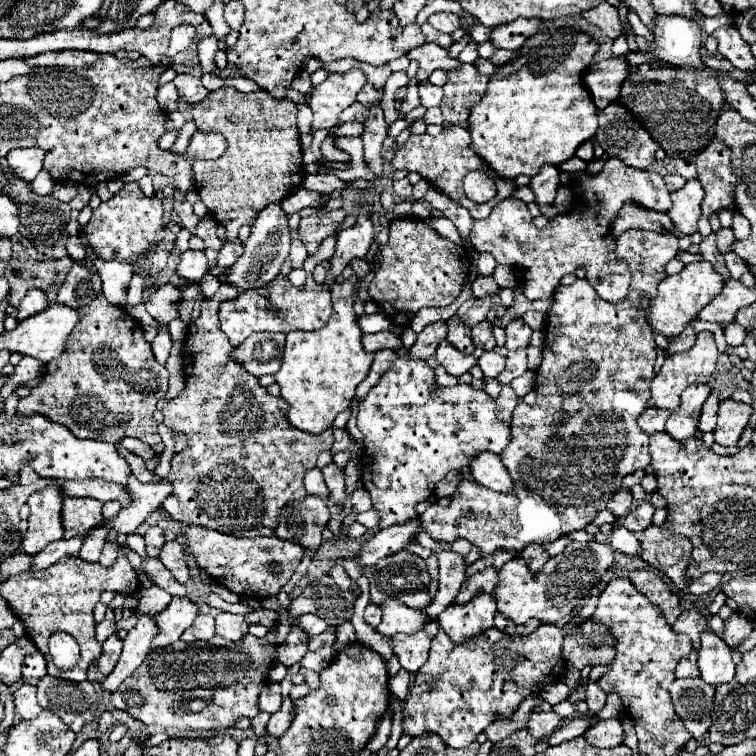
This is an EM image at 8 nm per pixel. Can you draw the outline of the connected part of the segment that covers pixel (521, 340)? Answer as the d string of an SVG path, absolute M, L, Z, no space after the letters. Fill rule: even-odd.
M513 320L511 324L507 324L505 332L507 332L507 342L505 342L507 350L527 348L529 340L531 340L531 334L533 334L533 330L521 320Z

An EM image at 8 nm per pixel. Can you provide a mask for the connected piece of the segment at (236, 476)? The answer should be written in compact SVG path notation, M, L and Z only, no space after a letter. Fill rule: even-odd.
M221 282L215 296L201 302L199 318L189 324L183 348L185 390L169 400L161 410L165 416L163 424L175 432L185 434L189 446L183 450L183 454L173 454L171 458L171 470L167 478L171 480L173 492L163 502L163 508L171 514L171 518L187 524L205 526L239 538L255 538L273 536L283 506L301 502L307 496L303 476L307 470L315 468L319 452L333 446L333 430L327 428L323 434L307 434L303 430L295 430L287 422L287 402L283 402L283 398L273 398L253 374L247 374L247 370L243 370L243 366L231 358L233 346L219 326L217 310L221 302L235 300L239 294L243 292L231 286L231 282Z

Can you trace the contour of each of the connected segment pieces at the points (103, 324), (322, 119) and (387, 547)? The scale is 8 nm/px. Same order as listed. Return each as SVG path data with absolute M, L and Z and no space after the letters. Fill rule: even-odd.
M99 294L91 304L79 308L81 322L75 326L67 340L65 352L51 360L45 368L43 380L37 388L31 390L27 398L19 400L19 414L45 414L53 422L63 424L69 428L77 438L91 438L101 440L101 432L109 432L111 426L119 428L121 432L137 432L137 438L155 446L161 442L157 432L157 422L153 420L153 412L157 410L157 402L167 392L169 374L165 366L159 366L153 358L149 342L143 338L143 328L137 320L133 320L125 308L113 306ZM107 414L119 414L113 422L107 420Z
M361 70L331 74L323 84L313 88L309 108L313 110L311 130L331 128L337 124L341 112L351 106L365 86L367 78Z
M413 518L411 522L399 524L399 526L389 526L385 530L379 530L365 546L363 552L359 556L359 564L361 566L369 566L375 564L381 558L387 558L403 548L407 548L409 544L415 542L419 530L419 518Z

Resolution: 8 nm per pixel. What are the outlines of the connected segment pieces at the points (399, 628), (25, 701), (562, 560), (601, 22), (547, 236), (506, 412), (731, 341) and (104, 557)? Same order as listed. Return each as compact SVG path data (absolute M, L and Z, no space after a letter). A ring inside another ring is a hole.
M391 598L391 602L383 604L383 622L377 626L377 632L385 636L395 636L397 632L417 632L429 622L435 622L435 618L423 610L411 610L409 606L403 606Z
M23 684L17 692L15 692L15 710L21 714L23 720L31 720L37 718L41 714L41 706L37 702L37 688L31 684Z
M595 540L567 544L561 554L549 558L549 562L543 566L543 570L539 570L539 574L531 574L523 558L513 558L499 570L501 580L493 592L497 600L497 610L505 618L511 618L515 624L525 624L529 618L537 618L539 622L547 624L557 624L581 606L581 602L589 596L591 588L601 580L601 576L611 568L611 564L613 550L607 544Z
M599 4L597 8L589 10L589 12L583 12L581 14L589 24L595 24L601 28L601 32L615 40L617 36L621 36L621 24L619 24L619 14L617 14L617 8L613 8L611 4Z
M609 158L597 176L575 172L573 192L575 196L583 196L583 208L575 206L569 214L555 216L541 230L535 228L529 218L517 220L515 198L499 202L485 220L475 220L475 226L471 230L471 244L479 252L491 252L499 264L522 267L521 271L525 274L523 294L527 296L527 300L551 298L565 274L575 272L577 266L585 266L591 286L607 302L619 302L627 296L631 272L615 256L615 238L609 232L611 222L615 220L625 200L633 200L657 212L667 212L671 206L669 190L659 174L635 170L631 166L625 166L619 158Z
M503 386L501 394L495 402L497 402L497 418L509 426L513 408L517 406L517 394L511 390L511 386Z
M731 322L731 324L727 324L727 326L723 328L723 332L725 332L725 340L727 340L727 344L729 344L729 346L737 346L737 344L743 344L743 338L745 338L745 330L743 330L739 324Z
M107 542L105 544L105 548L103 548L103 554L101 554L101 564L105 566L105 568L111 568L113 564L115 564L115 558L117 558L119 554L117 554L117 546L115 546L115 542Z

